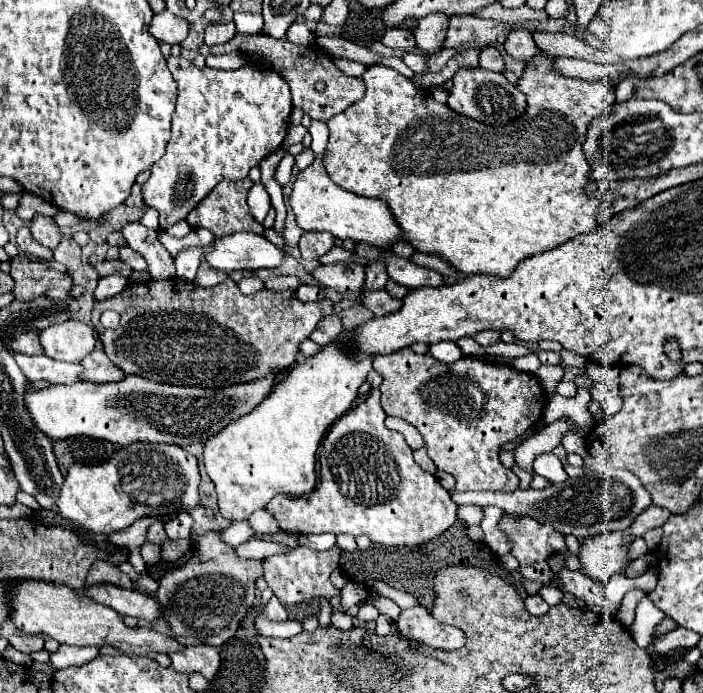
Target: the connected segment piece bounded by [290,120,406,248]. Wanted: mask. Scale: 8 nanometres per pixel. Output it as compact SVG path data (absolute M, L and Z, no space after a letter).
M312 120L308 132L312 136L310 148L316 152L316 160L310 168L306 168L298 174L298 178L292 186L292 194L290 194L290 204L292 204L298 226L308 232L310 230L328 230L336 238L342 238L342 240L350 238L350 240L366 242L366 244L372 244L378 248L384 248L384 246L396 244L396 242L406 242L402 228L398 226L396 218L390 214L390 206L386 200L366 198L366 196L346 192L328 178L328 174L322 166L322 154L328 144L326 124L320 120Z

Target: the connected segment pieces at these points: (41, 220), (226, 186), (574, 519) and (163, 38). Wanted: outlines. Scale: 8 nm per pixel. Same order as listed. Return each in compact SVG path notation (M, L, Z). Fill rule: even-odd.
M34 214L32 218L32 236L34 240L38 240L42 246L54 250L58 246L58 242L62 240L62 234L60 234L60 228L58 224L54 222L54 218L50 216L42 216L42 214Z
M244 178L244 180L238 180L238 182L232 182L232 180L220 182L220 184L216 186L216 190L212 190L212 194L208 194L208 196L188 214L186 222L190 222L192 228L208 228L208 230L214 232L216 236L234 234L234 232L242 231L262 234L264 232L263 226L254 220L251 211L250 213L246 212L247 194L250 188L252 188L252 180L250 180L250 178Z
M612 470L612 476L604 474L584 474L580 478L568 478L566 482L552 484L544 490L516 490L516 492L462 492L460 496L452 492L452 500L458 504L476 506L498 506L504 514L528 516L542 524L554 526L560 534L582 538L596 538L604 532L624 532L642 510L652 504L650 492L640 484L640 480L626 470Z
M156 14L150 24L150 34L158 42L180 44L190 32L190 22L186 18L174 14Z

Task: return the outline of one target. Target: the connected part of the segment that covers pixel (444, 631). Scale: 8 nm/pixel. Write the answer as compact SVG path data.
M424 606L402 610L398 618L398 630L404 638L418 640L440 650L458 650L465 644L465 634L462 630L440 624Z

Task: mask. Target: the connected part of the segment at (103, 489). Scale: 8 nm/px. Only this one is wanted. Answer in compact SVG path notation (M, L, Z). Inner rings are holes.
M132 442L114 452L104 464L70 466L56 506L62 518L108 536L126 530L144 516L170 516L200 506L198 484L198 460L184 448Z

